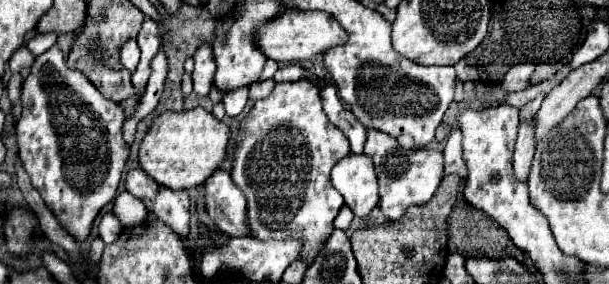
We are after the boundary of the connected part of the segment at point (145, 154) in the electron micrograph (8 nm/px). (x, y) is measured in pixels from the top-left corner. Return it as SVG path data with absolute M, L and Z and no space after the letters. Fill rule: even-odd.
M201 106L179 114L165 112L153 120L151 130L143 138L139 148L139 162L155 182L171 190L197 188L203 186L205 180L223 166L223 160L227 158L229 138L231 128Z

